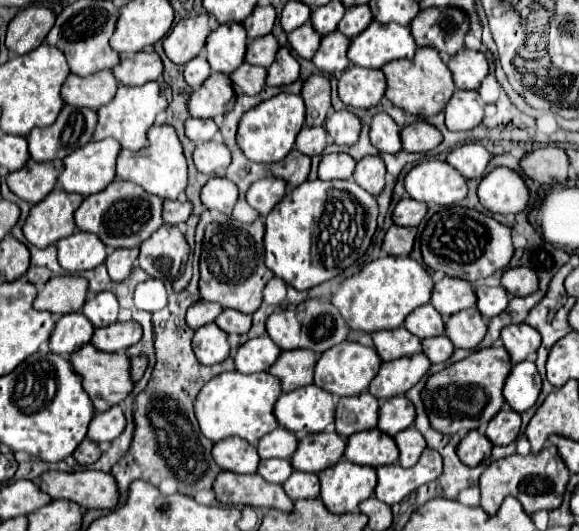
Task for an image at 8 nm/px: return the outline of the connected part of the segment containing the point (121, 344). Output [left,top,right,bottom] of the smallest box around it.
[92,320,142,352]

